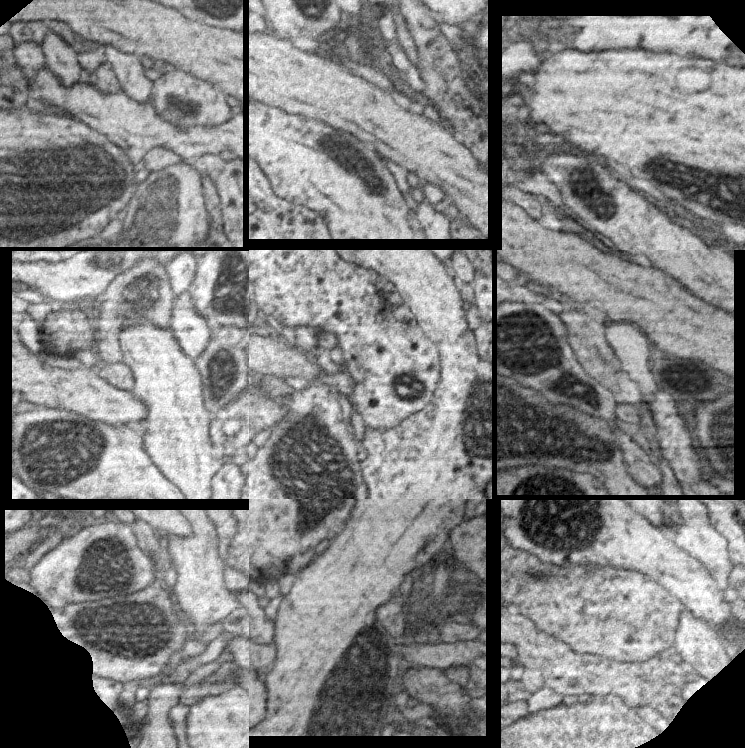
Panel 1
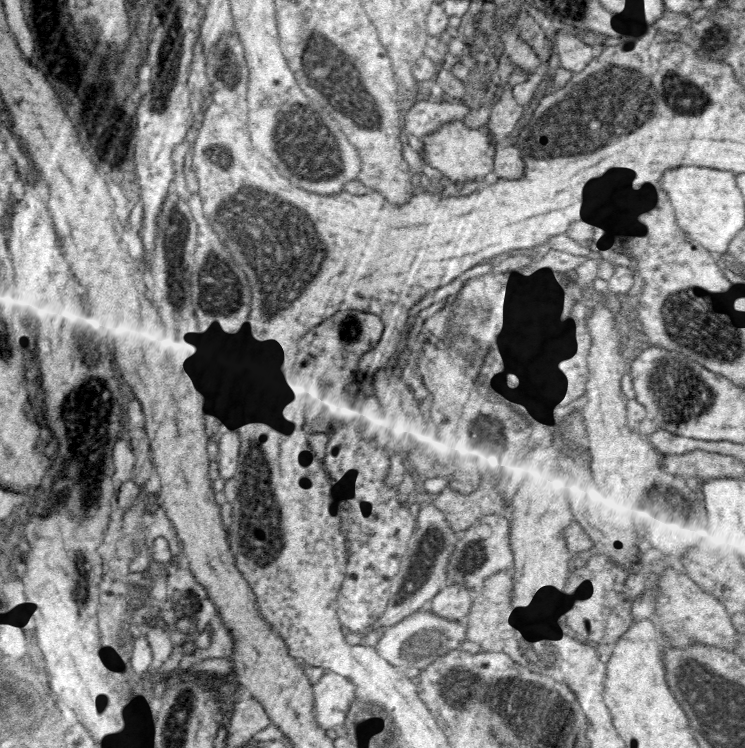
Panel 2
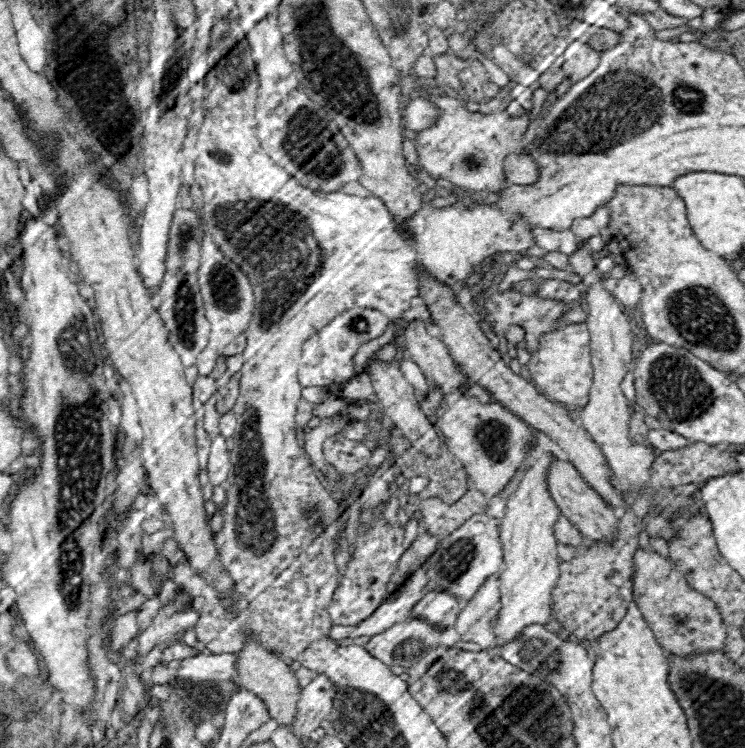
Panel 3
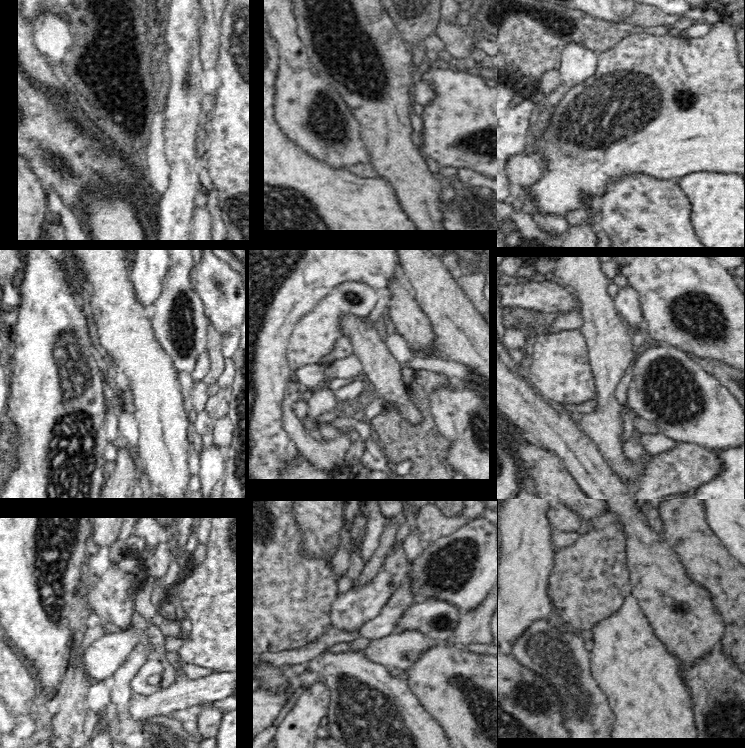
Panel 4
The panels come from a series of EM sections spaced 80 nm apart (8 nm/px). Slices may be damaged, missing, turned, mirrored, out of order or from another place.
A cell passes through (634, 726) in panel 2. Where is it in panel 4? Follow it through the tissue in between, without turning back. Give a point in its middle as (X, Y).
(654, 728)

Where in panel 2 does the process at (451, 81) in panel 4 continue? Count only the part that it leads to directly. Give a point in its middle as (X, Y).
(464, 155)

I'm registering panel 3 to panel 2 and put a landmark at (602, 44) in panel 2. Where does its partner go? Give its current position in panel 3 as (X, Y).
(608, 46)

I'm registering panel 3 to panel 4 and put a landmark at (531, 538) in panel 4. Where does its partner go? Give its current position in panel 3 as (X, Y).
(530, 548)

